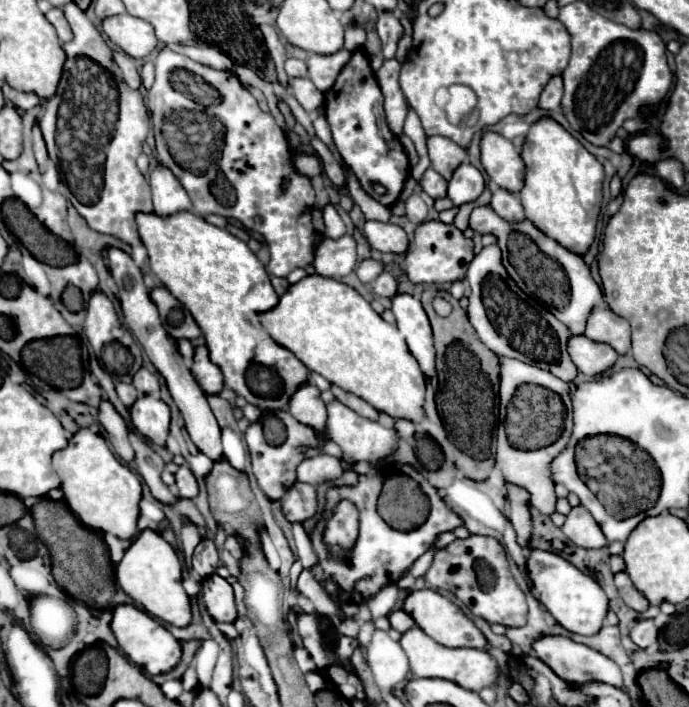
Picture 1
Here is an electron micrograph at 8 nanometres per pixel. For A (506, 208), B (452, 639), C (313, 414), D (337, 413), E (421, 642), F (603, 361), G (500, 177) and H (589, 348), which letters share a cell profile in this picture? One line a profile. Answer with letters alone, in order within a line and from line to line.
A
B
C
D
E
F H
G

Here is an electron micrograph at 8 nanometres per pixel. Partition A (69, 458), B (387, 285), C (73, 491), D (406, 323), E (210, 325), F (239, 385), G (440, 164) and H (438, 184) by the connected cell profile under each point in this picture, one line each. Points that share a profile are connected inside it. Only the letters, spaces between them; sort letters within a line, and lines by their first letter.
A C
B
D
E F
G
H

